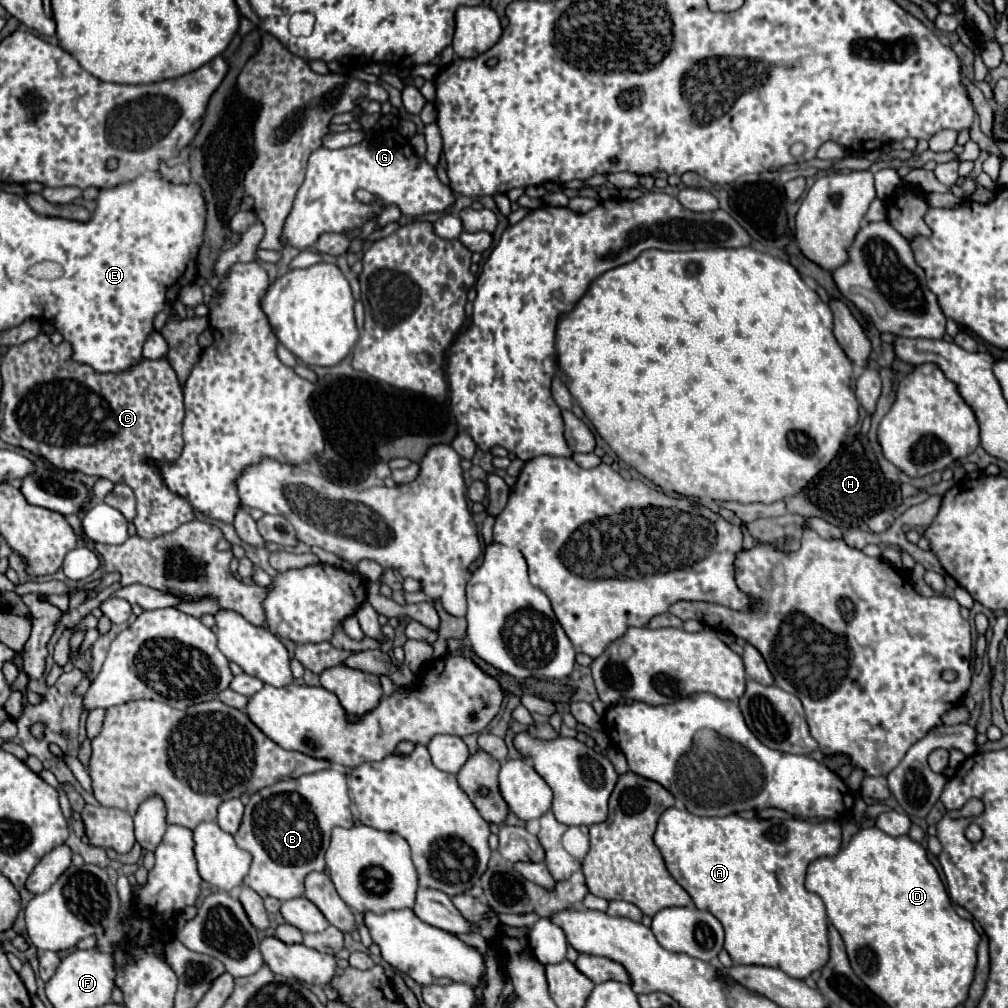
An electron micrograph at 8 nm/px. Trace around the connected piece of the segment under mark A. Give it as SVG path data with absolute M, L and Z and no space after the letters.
M668 808L658 820L654 842L664 856L668 872L690 894L696 908L708 910L720 918L726 932L724 948L734 964L772 966L792 978L808 978L814 970L822 970L826 966L830 954L826 908L818 894L804 888L804 876L810 862L840 852L842 830L836 820L746 820L736 814L724 818L702 818L692 816L686 810Z

